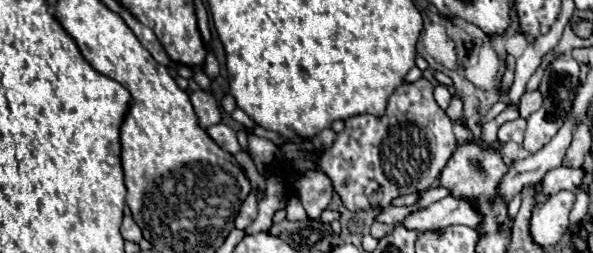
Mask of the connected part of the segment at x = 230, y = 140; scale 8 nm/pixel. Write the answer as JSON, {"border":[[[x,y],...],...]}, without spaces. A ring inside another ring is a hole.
{"border":[[[218,123],[218,125],[208,127],[206,131],[208,131],[208,135],[210,135],[210,137],[212,137],[212,139],[214,139],[224,151],[228,151],[228,153],[232,153],[232,155],[236,155],[236,153],[240,151],[240,145],[238,145],[236,133],[234,133],[228,125]]]}

